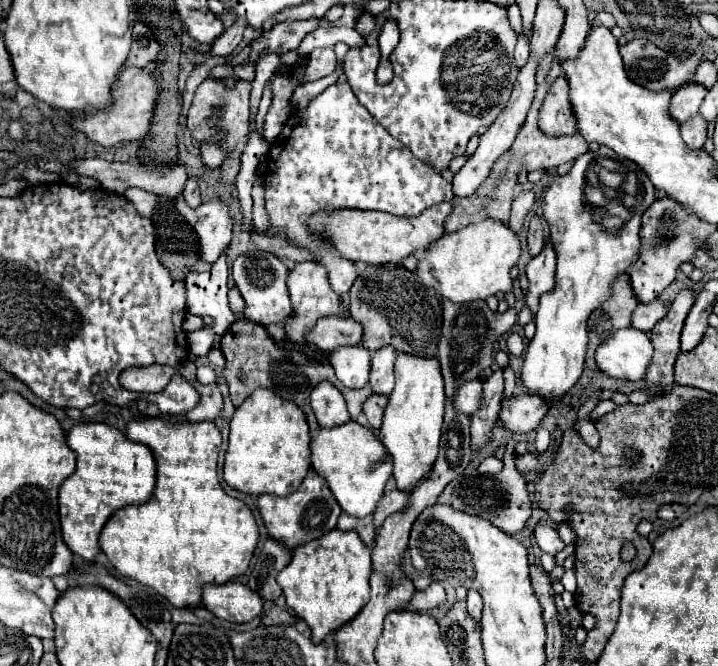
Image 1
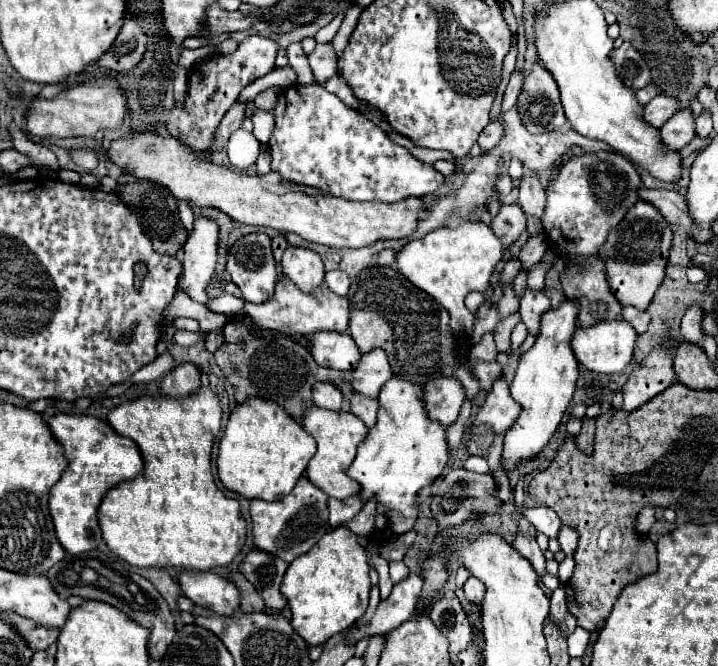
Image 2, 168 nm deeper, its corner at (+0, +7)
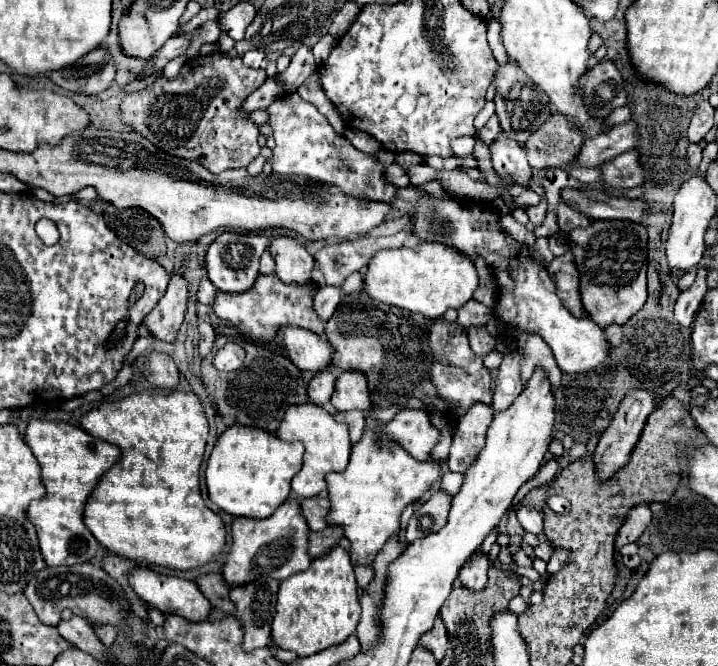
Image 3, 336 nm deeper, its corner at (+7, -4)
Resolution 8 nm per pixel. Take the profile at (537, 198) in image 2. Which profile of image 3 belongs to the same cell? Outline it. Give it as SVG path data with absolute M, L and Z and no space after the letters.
M498 134L498 138L490 144L490 154L494 162L494 170L500 176L512 176L516 184L528 188L528 180L532 178L532 170L526 164L526 152L522 146L508 138L506 134Z

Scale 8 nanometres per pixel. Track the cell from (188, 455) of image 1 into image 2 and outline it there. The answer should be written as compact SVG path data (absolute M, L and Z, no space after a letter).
M201 373L201 393L189 397L189 401L169 401L169 397L141 397L131 403L123 403L107 417L111 427L131 437L143 455L145 471L133 481L125 481L113 487L99 507L99 525L107 547L135 567L157 569L183 569L183 571L211 571L215 567L229 565L245 545L247 521L241 515L237 499L227 497L213 479L211 473L211 449L221 431L221 403L209 389L207 373Z

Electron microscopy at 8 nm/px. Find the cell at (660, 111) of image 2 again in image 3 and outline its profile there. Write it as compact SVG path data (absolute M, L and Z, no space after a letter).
M634 122L614 126L612 130L604 132L602 136L594 136L594 138L584 140L582 150L576 158L576 164L586 166L586 168L604 164L604 162L616 158L618 154L636 148L638 140L640 140L640 136L638 136Z

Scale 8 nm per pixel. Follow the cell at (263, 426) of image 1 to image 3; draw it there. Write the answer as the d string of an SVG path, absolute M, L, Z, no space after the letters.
M226 428L218 438L206 466L206 486L210 500L230 516L268 518L290 496L290 480L302 466L302 444L282 442L260 428Z

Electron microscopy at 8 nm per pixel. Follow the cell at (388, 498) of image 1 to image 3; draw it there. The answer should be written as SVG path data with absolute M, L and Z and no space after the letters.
M324 528L324 532L308 532L308 556L316 558L342 538L342 528Z

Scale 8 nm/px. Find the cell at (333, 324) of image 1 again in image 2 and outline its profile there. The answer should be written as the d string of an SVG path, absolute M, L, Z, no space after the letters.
M281 275L281 281L277 283L275 295L261 305L247 303L245 315L253 317L253 321L263 329L275 329L275 331L287 333L287 335L315 335L317 331L345 333L349 329L349 301L347 301L347 297L333 293L327 285L321 285L313 293L305 295L305 293L301 293L301 289L297 289L297 285L293 285L293 281L289 281L283 275Z

